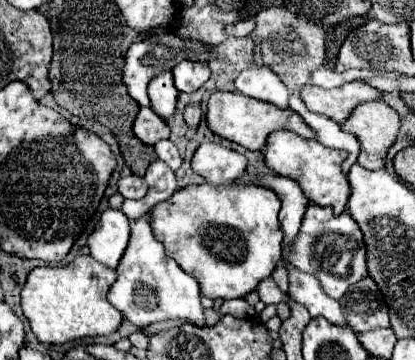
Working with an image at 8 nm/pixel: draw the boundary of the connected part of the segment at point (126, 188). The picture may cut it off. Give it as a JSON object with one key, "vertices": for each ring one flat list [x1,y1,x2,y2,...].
{"vertices":[[129,175,129,177,119,179,119,193,125,199,141,199,141,197,145,197,145,193,147,193,145,179,141,179,137,175]]}

